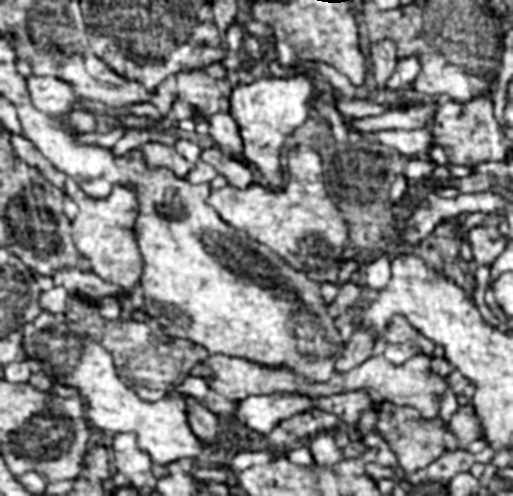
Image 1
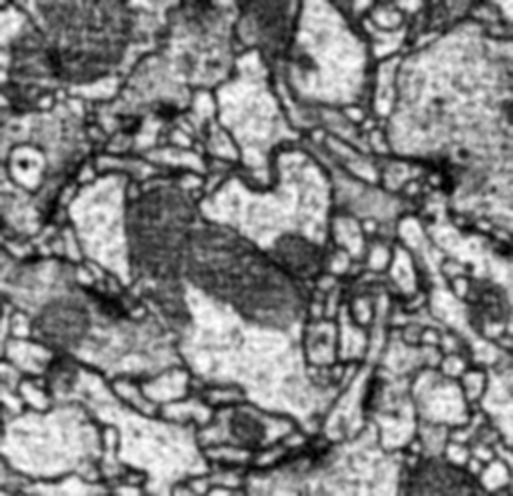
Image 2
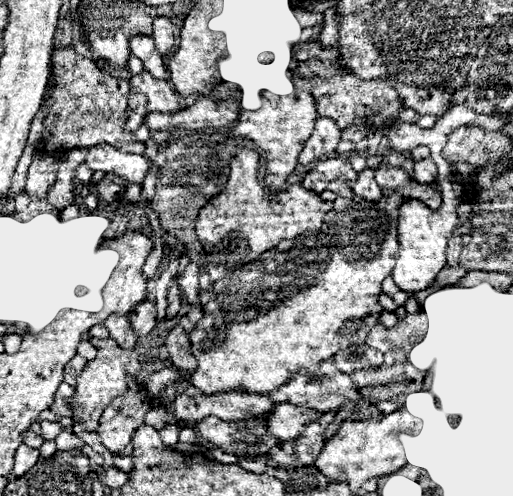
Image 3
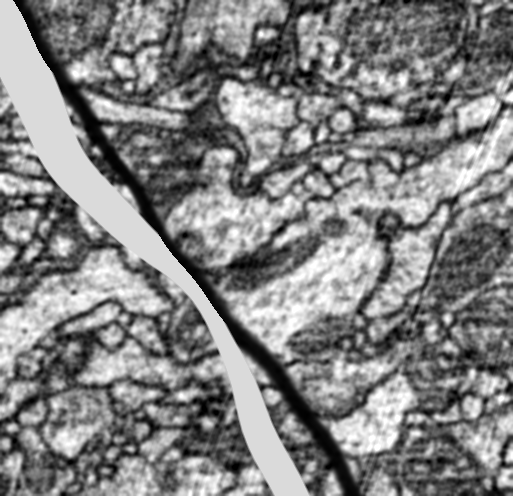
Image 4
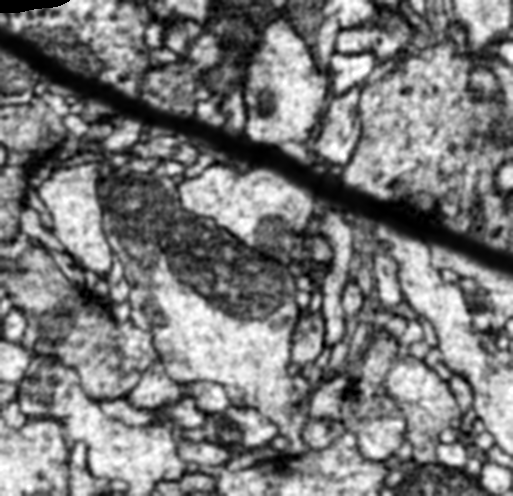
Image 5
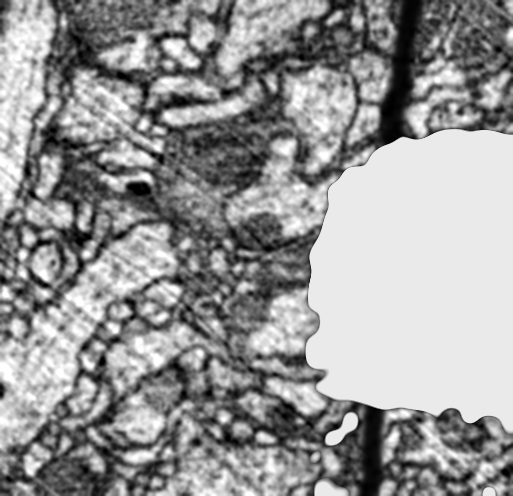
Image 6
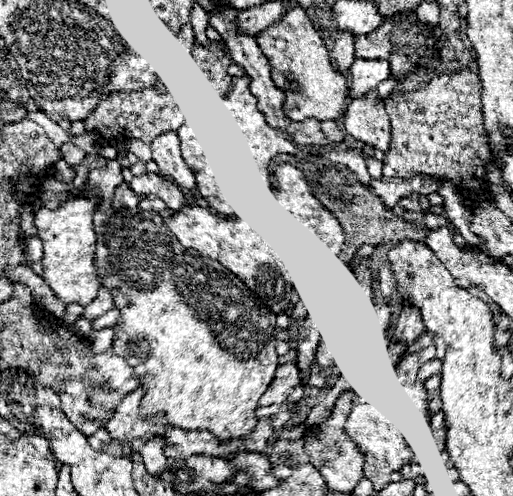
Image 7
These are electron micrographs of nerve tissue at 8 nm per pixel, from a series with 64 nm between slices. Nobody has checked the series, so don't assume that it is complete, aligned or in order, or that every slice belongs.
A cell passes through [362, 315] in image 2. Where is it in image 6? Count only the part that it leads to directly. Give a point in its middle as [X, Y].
[168, 293]

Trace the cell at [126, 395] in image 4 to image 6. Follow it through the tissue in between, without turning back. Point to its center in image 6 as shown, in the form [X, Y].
[224, 381]

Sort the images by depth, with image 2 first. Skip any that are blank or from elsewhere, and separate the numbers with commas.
2, 5, 7, 3, 6, 1, 4

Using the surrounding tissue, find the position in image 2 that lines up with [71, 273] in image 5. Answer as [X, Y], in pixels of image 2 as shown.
[84, 279]

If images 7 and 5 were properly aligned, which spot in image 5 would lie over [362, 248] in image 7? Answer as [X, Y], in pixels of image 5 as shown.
[336, 218]

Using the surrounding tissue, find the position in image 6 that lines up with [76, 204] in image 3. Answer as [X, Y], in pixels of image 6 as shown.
[90, 195]

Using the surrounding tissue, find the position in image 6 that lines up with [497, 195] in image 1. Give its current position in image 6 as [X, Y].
[60, 169]

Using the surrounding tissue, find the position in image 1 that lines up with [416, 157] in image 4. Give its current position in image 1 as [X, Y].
[107, 134]

